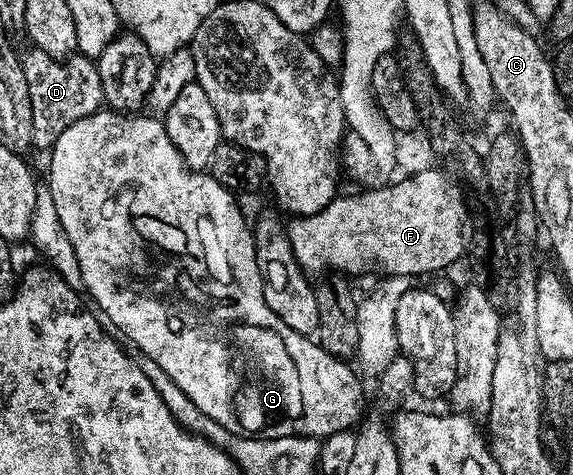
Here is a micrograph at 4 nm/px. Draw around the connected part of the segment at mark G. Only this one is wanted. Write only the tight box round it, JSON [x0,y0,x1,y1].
[45,108,363,440]

